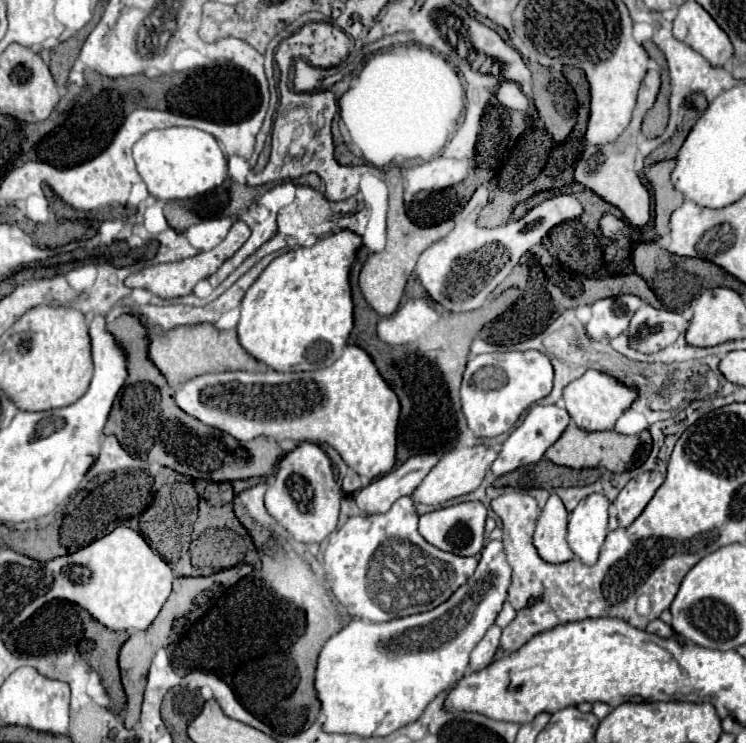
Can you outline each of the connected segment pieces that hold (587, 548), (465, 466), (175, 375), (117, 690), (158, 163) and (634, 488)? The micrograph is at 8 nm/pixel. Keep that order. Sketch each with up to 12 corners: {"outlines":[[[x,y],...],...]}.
{"outlines":[[[590,494],[568,516],[568,546],[596,564],[608,534],[606,496]],[[496,450],[446,452],[412,492],[436,506],[474,492]],[[236,330],[148,332],[150,362],[174,388],[224,370],[266,372]],[[80,612],[84,636],[94,642],[86,662],[100,674],[110,710],[122,714],[118,650],[126,632],[114,632]],[[150,130],[134,162],[158,200],[194,198],[226,180],[216,138]],[[660,472],[632,478],[618,494],[618,522],[630,526],[662,486]]]}

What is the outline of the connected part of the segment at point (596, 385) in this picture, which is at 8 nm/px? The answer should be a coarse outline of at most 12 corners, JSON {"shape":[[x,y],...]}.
{"shape":[[598,370],[562,398],[572,422],[612,430],[636,392]]}

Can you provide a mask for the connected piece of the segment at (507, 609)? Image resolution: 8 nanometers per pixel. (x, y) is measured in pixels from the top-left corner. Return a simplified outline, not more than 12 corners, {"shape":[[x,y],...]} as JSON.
{"shape":[[506,602],[496,616],[496,624],[504,628],[514,620],[516,610]]}

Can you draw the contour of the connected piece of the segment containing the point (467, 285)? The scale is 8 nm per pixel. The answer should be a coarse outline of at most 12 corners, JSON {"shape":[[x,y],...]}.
{"shape":[[480,186],[416,262],[430,298],[480,308],[548,230],[582,214],[556,196],[480,228]]}

